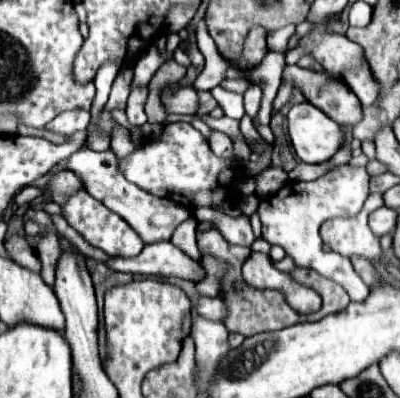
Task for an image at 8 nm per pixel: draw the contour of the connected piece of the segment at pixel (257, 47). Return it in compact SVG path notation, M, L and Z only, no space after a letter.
M261 26L251 28L251 32L247 34L247 40L245 40L243 54L235 62L231 62L231 64L237 66L237 68L241 68L241 70L255 68L263 60L263 56L267 54L267 46L265 46L263 36L265 36L265 32L263 32Z

